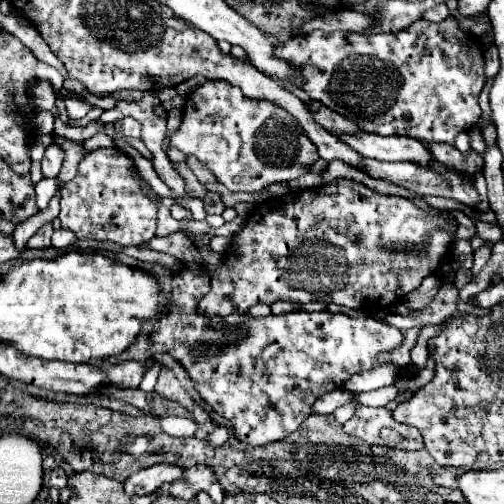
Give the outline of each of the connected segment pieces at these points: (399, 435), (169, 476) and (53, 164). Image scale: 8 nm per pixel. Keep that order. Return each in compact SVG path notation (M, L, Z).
M359 407L345 423L345 433L371 445L385 445L405 451L417 451L423 447L419 429L397 423L385 407Z
M163 463L163 467L147 467L137 471L135 475L131 475L125 481L125 491L127 495L151 495L157 487L161 487L163 483L171 483L175 479L181 479L183 469L181 467L167 467Z
M49 145L49 151L46 151L41 160L41 170L45 178L55 179L61 171L61 163L63 163L63 151L57 145Z

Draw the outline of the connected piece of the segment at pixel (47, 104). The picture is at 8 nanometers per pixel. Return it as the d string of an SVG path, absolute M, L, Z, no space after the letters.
M37 79L33 85L33 107L37 110L55 111L55 101L57 101L57 95L51 83Z

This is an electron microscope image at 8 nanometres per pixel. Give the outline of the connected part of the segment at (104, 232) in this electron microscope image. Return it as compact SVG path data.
M97 149L85 155L79 163L79 173L73 181L59 189L61 195L61 227L77 235L77 239L113 241L119 245L139 245L155 237L157 201L143 193L147 181L135 175L133 159L119 149Z

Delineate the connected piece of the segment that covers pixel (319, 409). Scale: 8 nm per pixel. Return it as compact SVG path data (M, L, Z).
M343 389L331 391L331 393L323 395L321 399L317 399L317 401L313 403L313 413L321 413L321 415L325 415L325 413L331 413L331 411L335 411L337 407L341 407L343 403L351 401L351 397L353 397L353 393L349 393L349 391L343 391Z

